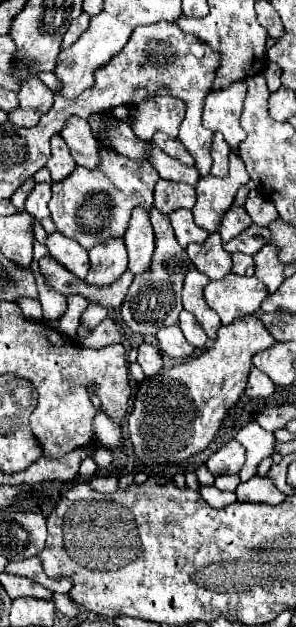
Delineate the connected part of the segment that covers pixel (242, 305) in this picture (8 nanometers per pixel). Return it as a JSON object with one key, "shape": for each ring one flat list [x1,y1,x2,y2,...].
{"shape":[[229,272,223,280,211,280,205,286,205,302,215,310,223,324,231,324,237,318,259,312,263,298,269,294,267,286,259,278,237,276]]}

